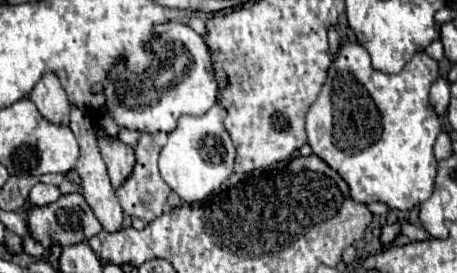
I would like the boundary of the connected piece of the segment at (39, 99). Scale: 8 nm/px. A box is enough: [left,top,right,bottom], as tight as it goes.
[29,73,69,123]

